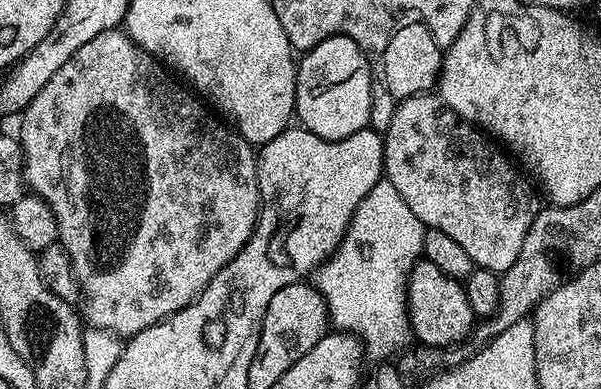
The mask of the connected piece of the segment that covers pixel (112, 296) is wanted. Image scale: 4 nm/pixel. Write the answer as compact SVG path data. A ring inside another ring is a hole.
M117 29L98 33L94 41L86 41L86 45L82 45L82 49L78 49L78 53L74 53L74 57L70 57L70 61L66 61L66 65L62 65L62 69L58 69L50 81L46 81L46 85L42 85L42 93L38 93L38 97L34 97L34 101L30 101L30 105L19 116L18 138L20 148L24 151L24 181L27 190L46 201L54 213L58 242L70 257L74 277L80 286L83 322L88 327L113 331L121 337L142 333L142 329L150 329L150 325L169 319L197 299L202 289L210 285L218 269L230 265L230 261L238 257L246 241L250 241L252 231L256 228L256 218L260 216L257 148L247 143L227 122L217 118L191 90L183 91L179 85L157 60L147 55L130 38L127 31Z

